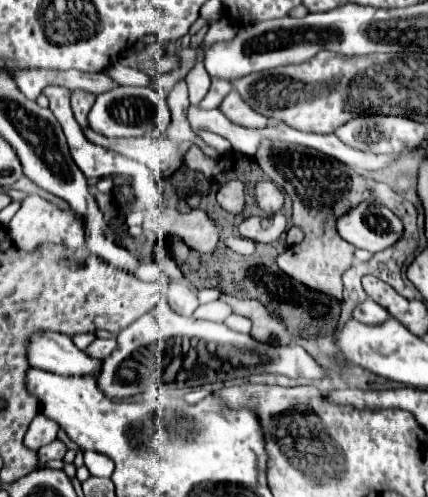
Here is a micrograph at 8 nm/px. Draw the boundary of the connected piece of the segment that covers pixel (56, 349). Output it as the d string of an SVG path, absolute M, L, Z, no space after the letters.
M38 332L32 336L28 348L28 362L32 368L48 370L62 376L80 376L80 374L100 374L98 358L88 356L80 350L72 338L56 332Z

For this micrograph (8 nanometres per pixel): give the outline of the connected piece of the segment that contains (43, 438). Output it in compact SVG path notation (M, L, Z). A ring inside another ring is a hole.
M38 414L26 432L24 444L32 450L38 450L38 448L50 444L56 438L58 430L60 430L60 426L56 426L56 422L52 422L50 418L44 418L44 414Z

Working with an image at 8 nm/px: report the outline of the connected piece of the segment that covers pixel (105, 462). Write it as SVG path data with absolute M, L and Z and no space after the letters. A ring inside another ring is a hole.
M84 452L84 464L92 476L100 478L110 478L114 470L114 462L100 452Z

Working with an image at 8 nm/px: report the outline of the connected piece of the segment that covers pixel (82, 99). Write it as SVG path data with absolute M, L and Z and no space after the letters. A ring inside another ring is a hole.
M74 90L72 92L72 112L74 112L74 118L76 122L84 128L88 126L88 110L92 108L94 104L94 98L90 92L84 92L84 90Z

